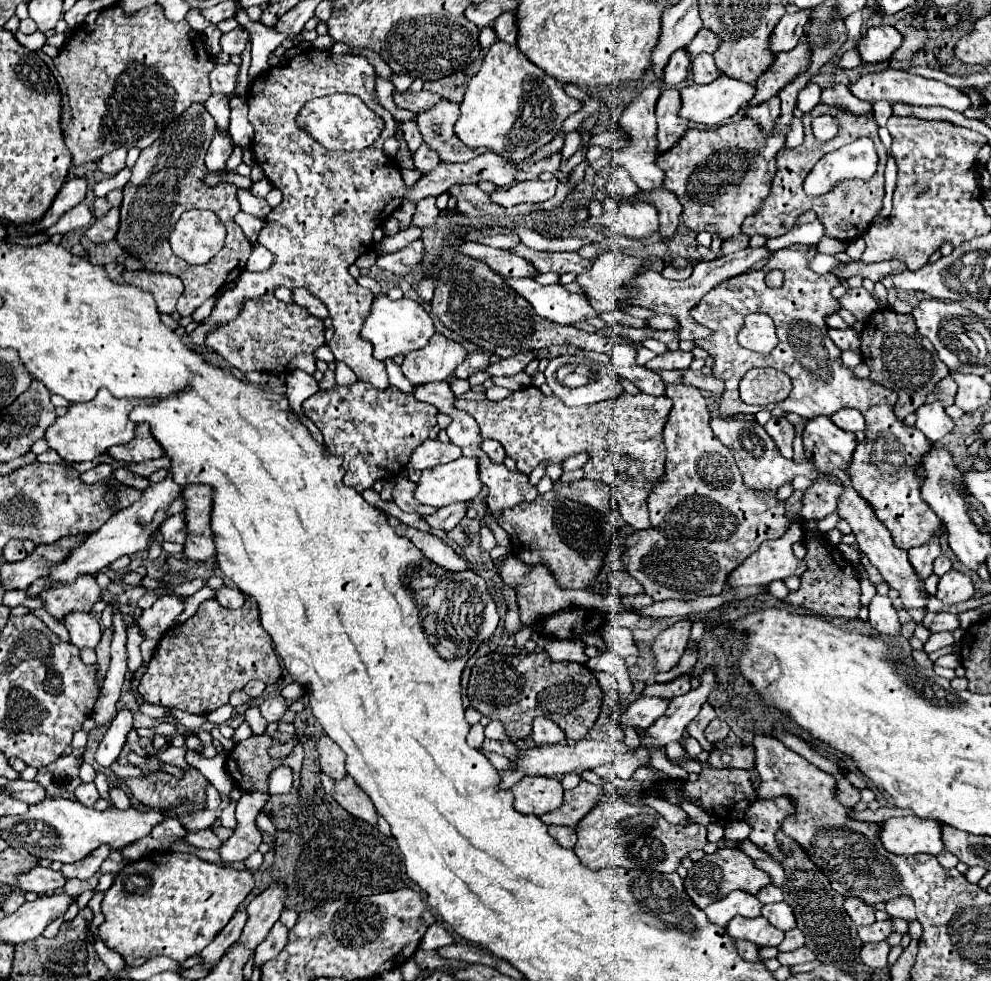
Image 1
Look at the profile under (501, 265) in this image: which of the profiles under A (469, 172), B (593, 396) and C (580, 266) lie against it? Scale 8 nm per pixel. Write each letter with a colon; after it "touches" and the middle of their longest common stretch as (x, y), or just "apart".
A: apart
B: apart
C: touches (525, 260)

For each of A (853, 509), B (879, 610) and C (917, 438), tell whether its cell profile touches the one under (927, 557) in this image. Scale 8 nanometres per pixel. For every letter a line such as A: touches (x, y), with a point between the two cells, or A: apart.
A: touches (913, 567)
B: apart
C: touches (923, 544)

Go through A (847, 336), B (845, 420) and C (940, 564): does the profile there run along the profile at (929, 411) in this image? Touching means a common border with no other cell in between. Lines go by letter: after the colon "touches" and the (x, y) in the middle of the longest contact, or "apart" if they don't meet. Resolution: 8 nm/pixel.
A: apart
B: apart
C: apart

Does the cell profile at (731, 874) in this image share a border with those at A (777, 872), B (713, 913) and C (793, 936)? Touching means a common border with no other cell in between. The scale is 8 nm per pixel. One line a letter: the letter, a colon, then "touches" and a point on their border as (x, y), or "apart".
A: touches (761, 870)
B: touches (730, 892)
C: apart

